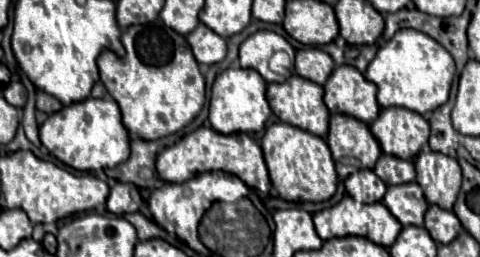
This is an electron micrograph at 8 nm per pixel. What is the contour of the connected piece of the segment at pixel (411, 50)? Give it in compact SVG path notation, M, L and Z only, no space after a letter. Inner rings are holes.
M400 29L384 47L378 49L364 75L378 87L378 103L382 107L398 105L424 115L448 101L456 65L452 55L426 33Z

